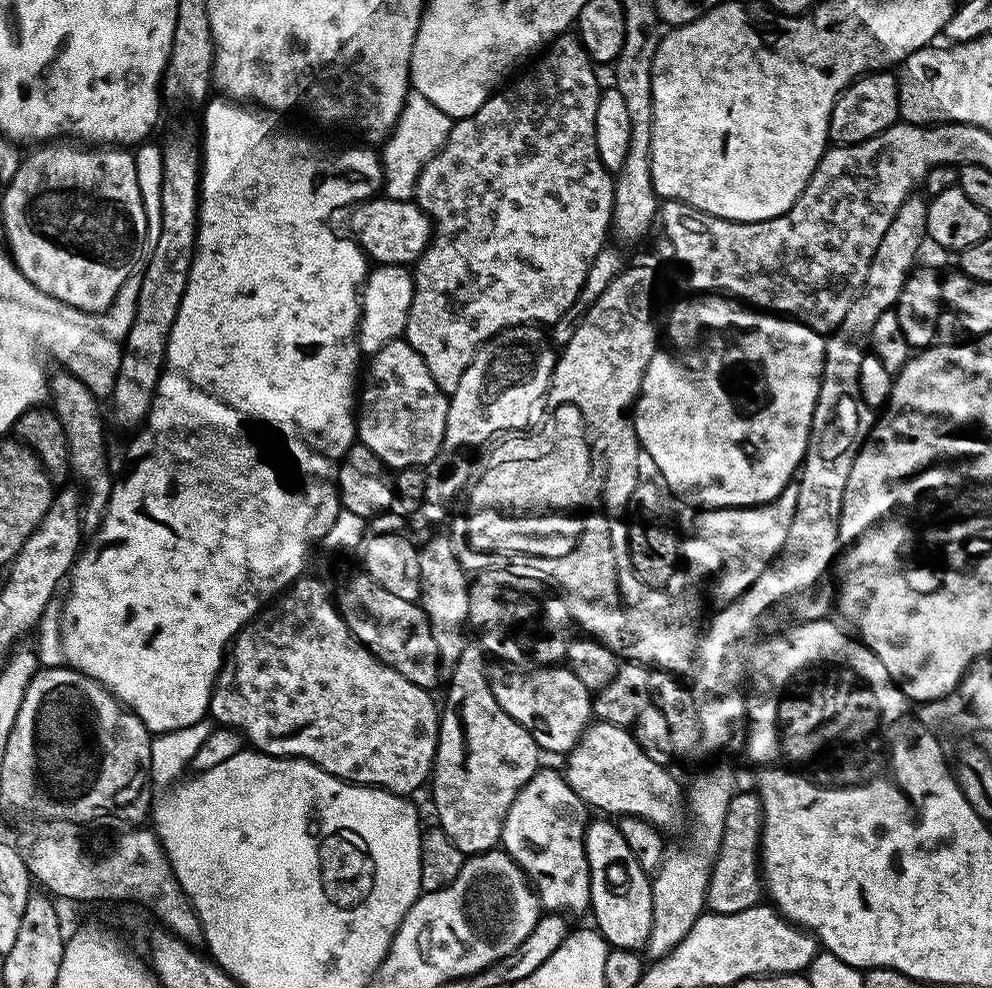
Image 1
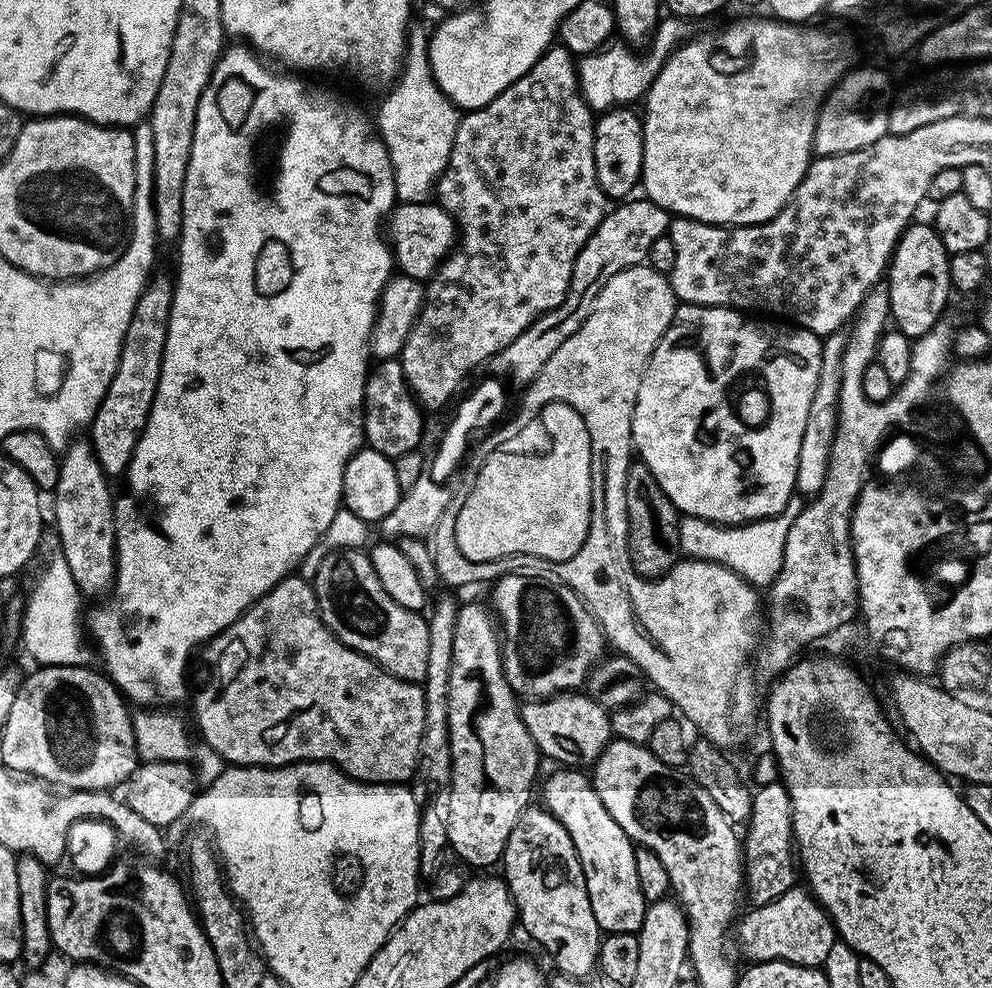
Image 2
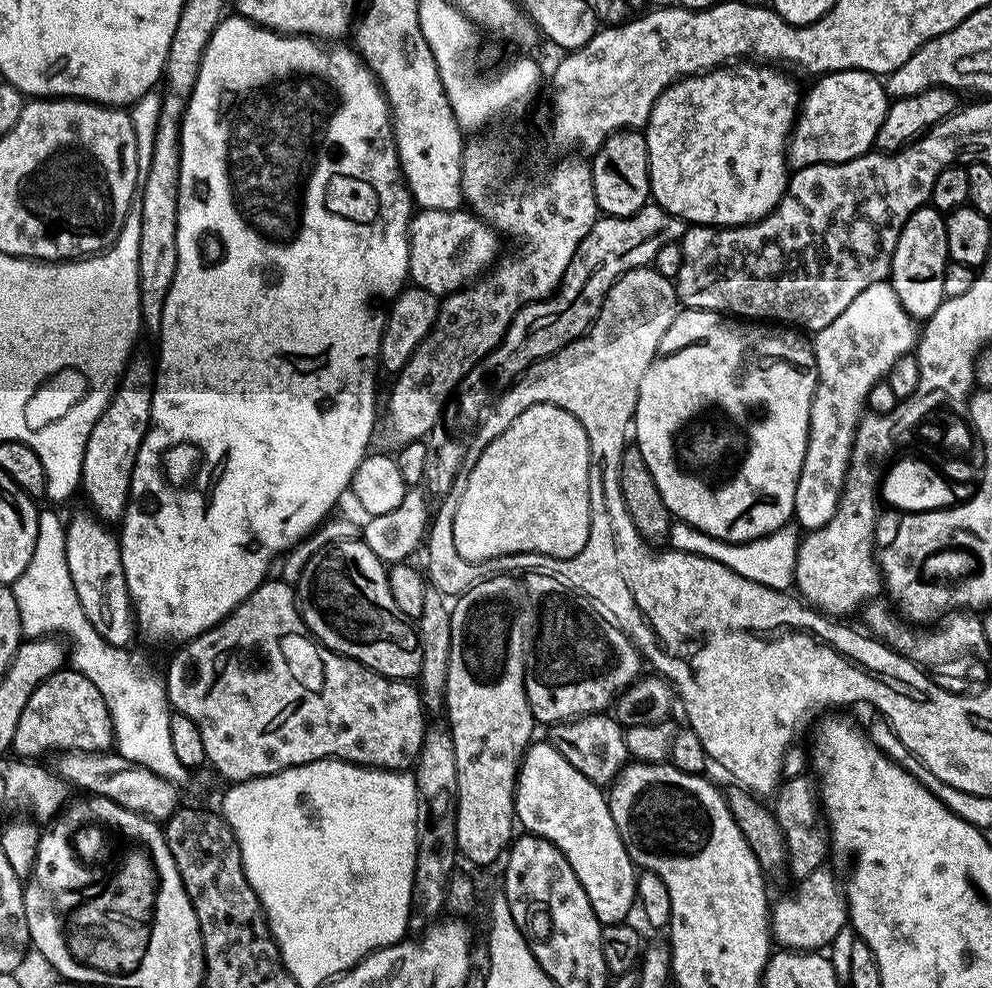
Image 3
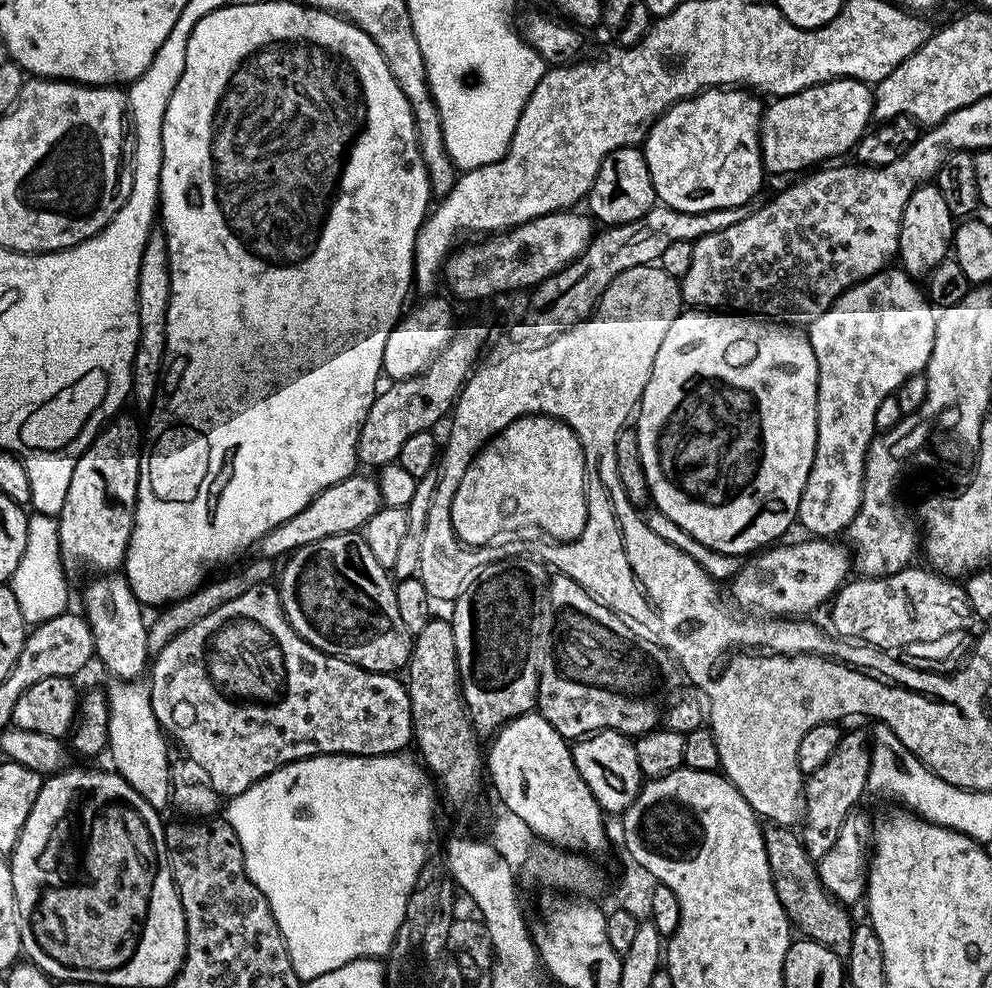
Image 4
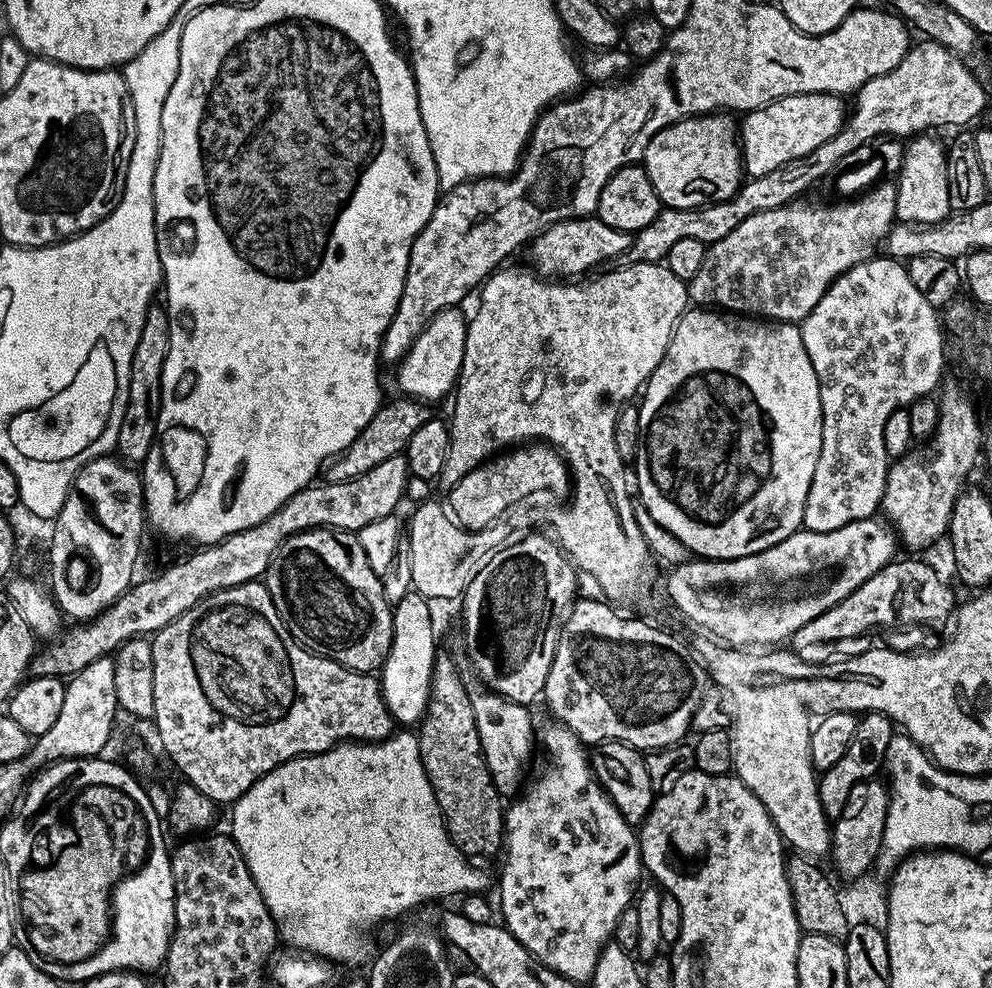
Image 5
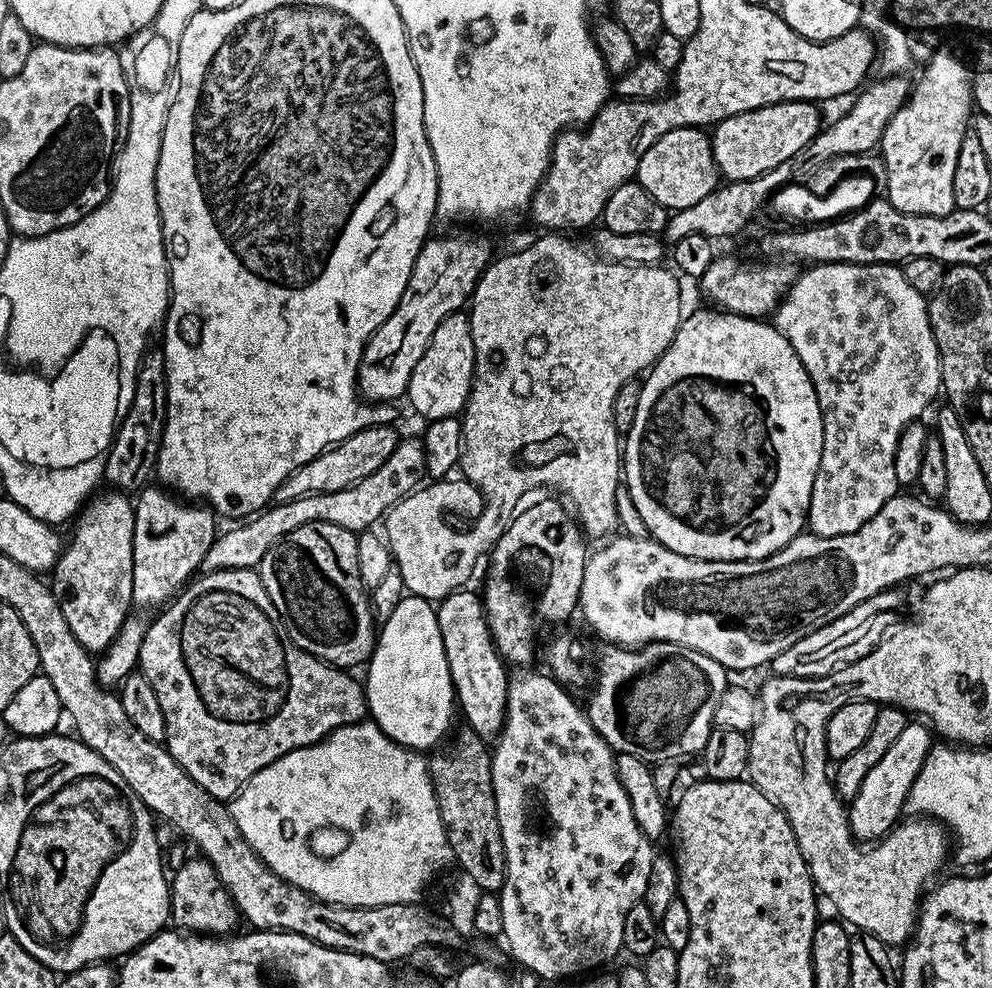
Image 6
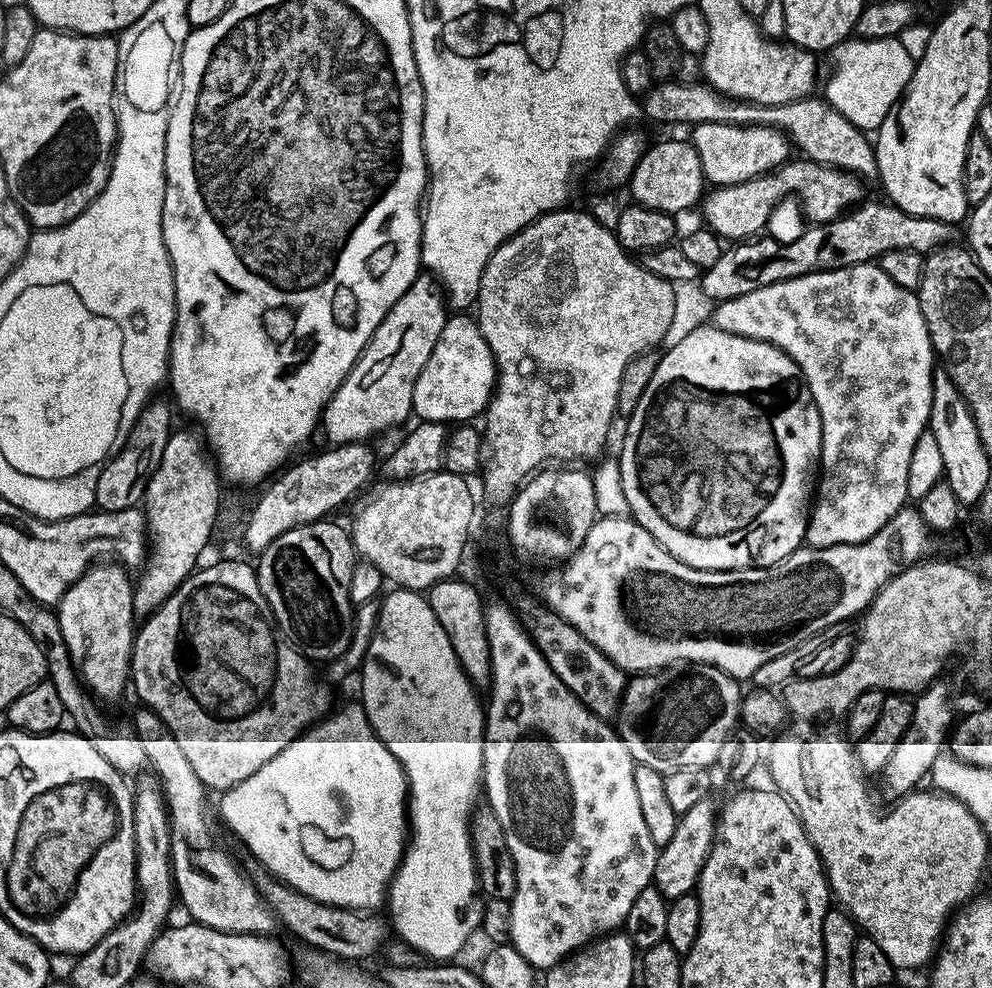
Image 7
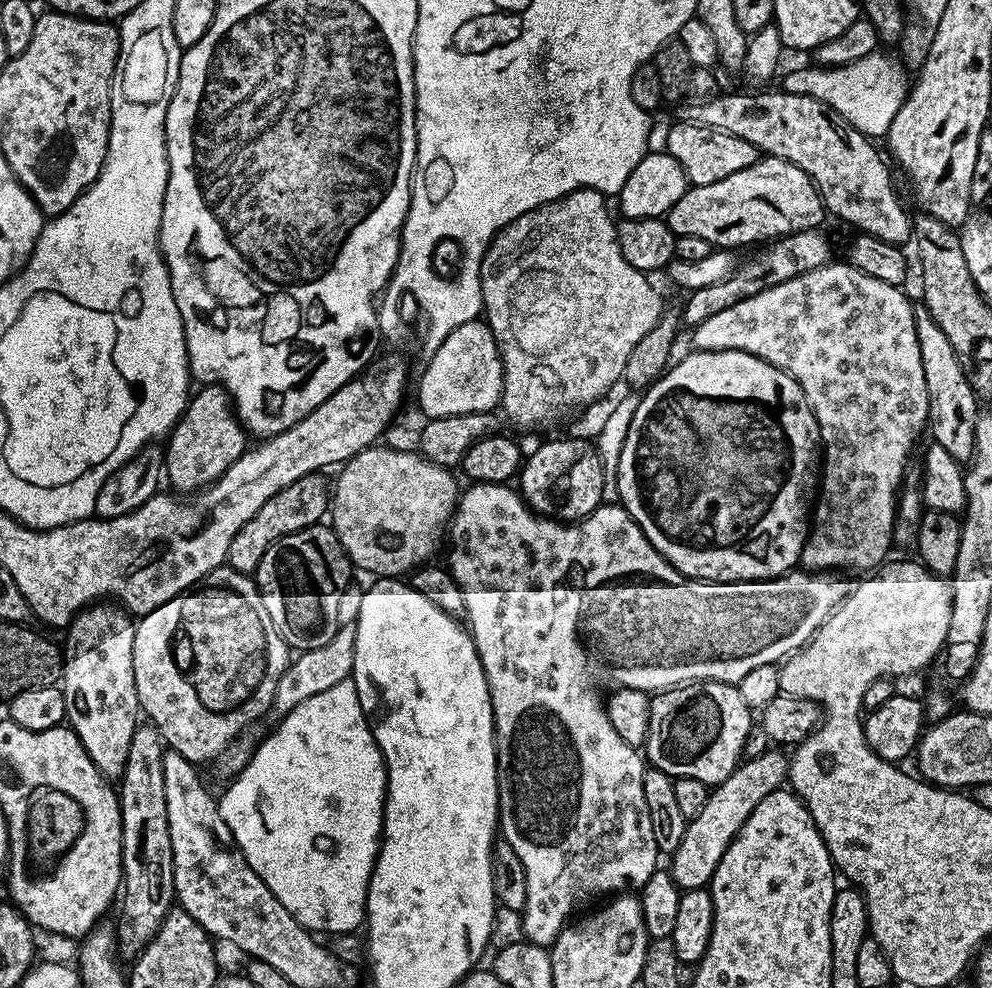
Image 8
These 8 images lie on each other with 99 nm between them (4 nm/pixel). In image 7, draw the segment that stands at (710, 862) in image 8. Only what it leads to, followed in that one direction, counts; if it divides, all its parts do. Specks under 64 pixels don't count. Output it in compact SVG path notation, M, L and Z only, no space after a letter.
M703 800L690 806L690 810L679 813L670 842L666 842L666 846L657 851L652 884L669 902L679 896L689 895L700 881L702 866L712 853L712 841L716 838L718 804L715 804L714 800Z

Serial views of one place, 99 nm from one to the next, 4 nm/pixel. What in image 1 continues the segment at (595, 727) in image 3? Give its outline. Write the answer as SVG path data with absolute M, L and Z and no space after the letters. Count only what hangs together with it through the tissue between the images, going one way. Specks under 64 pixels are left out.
M496 666L488 673L488 681L492 687L494 698L514 722L518 722L534 738L534 742L545 753L561 752L567 754L572 751L572 747L580 741L580 735L588 729L590 721L593 719L592 698L593 693L588 691L588 687L566 666L553 666L550 668L533 668L528 671L517 670L512 666Z

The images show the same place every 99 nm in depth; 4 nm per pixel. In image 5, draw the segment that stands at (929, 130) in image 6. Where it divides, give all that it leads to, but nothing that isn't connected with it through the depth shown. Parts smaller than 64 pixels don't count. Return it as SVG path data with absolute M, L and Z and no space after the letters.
M920 134L907 141L904 160L895 177L896 219L906 224L939 224L952 212L950 190L946 186L945 145L935 140L935 135Z

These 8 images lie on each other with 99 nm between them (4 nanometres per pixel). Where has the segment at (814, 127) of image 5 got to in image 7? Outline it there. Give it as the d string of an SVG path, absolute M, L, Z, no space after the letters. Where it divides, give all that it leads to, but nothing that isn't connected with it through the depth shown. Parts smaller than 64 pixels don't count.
M706 122L695 125L691 132L690 143L702 164L704 179L712 186L744 183L779 168L790 156L789 137L770 126Z

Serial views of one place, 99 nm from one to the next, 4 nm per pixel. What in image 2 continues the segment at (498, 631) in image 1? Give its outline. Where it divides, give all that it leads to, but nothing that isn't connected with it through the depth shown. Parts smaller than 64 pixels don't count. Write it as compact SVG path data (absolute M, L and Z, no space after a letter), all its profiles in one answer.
M511 572L507 576L501 576L491 585L490 608L502 633L506 682L512 687L517 697L527 698L529 701L547 700L548 697L557 696L560 692L583 689L588 675L605 655L606 637L604 631L600 629L600 623L593 618L587 604L580 599L580 595L573 588L567 588L565 584L552 578L543 580L544 576L540 574L524 575L520 572Z

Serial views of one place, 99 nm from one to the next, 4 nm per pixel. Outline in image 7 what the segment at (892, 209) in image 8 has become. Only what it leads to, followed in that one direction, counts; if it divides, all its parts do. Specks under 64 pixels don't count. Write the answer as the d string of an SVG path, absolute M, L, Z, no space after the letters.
M673 78L670 80L661 80L653 83L652 87L649 88L642 97L642 112L645 117L648 115L649 118L652 119L656 124L688 124L687 126L695 126L697 124L705 124L706 122L722 122L723 124L761 124L762 126L770 126L771 128L777 128L779 132L787 134L790 137L791 143L794 145L795 151L796 148L798 151L800 151L797 153L799 153L801 157L813 160L814 163L823 164L824 166L832 169L840 169L844 172L855 173L861 178L867 178L868 175L871 177L876 170L876 149L873 141L869 139L869 137L865 135L863 131L852 125L851 122L846 119L846 117L838 112L838 110L832 108L831 105L828 104L827 100L824 98L819 98L819 100L816 99L817 97L815 95L811 95L804 97L802 100L791 100L789 104L752 104L749 100L735 100L729 96L724 96L721 92L714 91L714 89L709 87L706 82L683 84L683 82L680 80Z

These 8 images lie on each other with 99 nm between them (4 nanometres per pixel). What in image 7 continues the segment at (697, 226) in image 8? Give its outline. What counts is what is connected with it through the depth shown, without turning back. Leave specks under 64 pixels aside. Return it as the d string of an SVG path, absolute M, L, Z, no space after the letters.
M794 158L744 183L720 186L709 191L703 197L700 211L704 214L705 225L717 236L735 242L761 233L767 227L775 205L789 196L797 198L805 217L811 223L832 221L851 207L852 202L856 204L861 201L860 184L861 177L855 173L832 169L807 158Z

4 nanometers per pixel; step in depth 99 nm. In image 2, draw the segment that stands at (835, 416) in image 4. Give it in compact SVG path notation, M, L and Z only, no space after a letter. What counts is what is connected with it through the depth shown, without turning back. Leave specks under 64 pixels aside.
M843 331L832 333L823 341L822 370L818 378L818 386L814 390L814 398L810 402L810 414L806 418L806 430L802 434L802 450L798 450L798 474L796 475L796 492L801 497L811 498L824 491L828 463L830 462L830 446L836 433L836 403L840 389L840 359L844 353Z

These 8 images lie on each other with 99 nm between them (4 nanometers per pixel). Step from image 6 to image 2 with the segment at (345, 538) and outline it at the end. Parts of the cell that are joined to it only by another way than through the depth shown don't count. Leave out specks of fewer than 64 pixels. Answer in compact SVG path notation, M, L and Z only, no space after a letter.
M346 548L329 552L322 558L317 576L310 583L316 591L322 622L341 642L369 656L391 676L423 685L426 661L430 658L428 620L419 612L398 606L398 602L382 590L382 582L378 582L378 574L374 574L372 558L367 551Z

